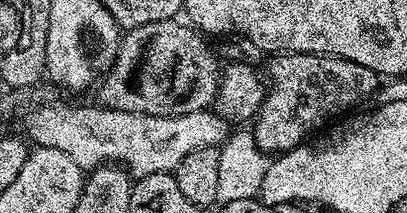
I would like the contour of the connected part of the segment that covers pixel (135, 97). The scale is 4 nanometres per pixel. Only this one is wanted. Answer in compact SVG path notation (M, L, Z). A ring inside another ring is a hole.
M179 18L154 21L150 25L127 28L123 32L118 53L98 83L99 102L103 106L115 111L143 115L185 115L209 110L215 104L216 95L220 92L221 64L216 64L216 59L208 48L209 40L195 26L180 22Z

